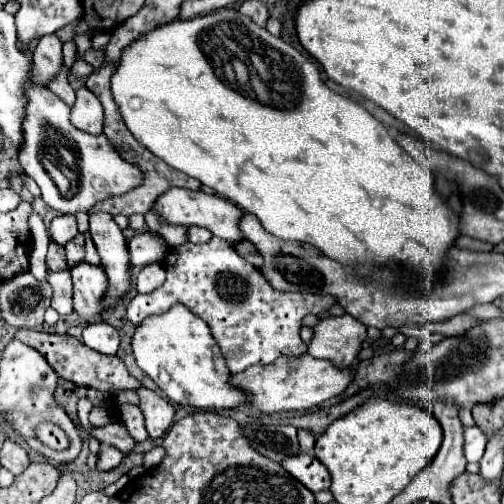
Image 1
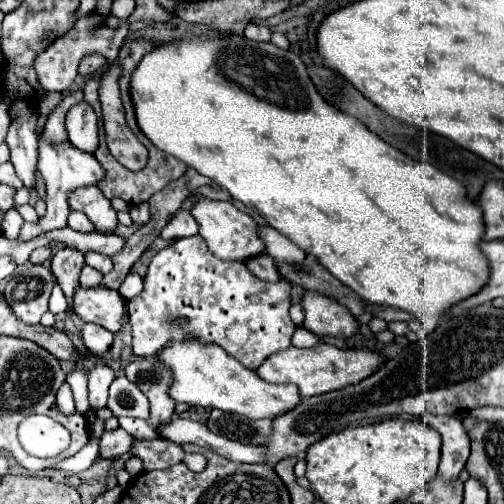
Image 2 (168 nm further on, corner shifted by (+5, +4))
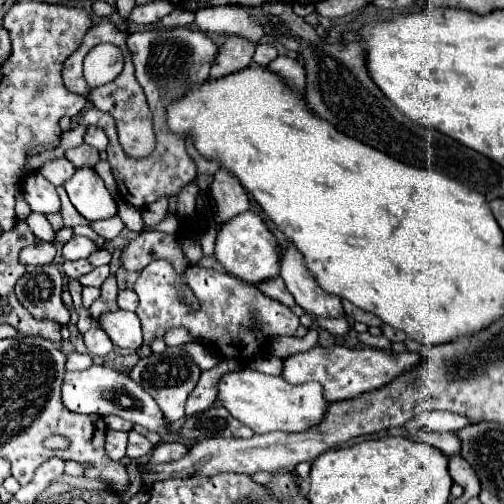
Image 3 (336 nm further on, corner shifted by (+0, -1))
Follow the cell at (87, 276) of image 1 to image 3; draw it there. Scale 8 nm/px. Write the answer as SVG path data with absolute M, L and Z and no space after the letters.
M117 309L109 313L101 313L101 317L97 319L97 325L109 335L109 339L117 347L139 349L143 345L139 317L133 311Z

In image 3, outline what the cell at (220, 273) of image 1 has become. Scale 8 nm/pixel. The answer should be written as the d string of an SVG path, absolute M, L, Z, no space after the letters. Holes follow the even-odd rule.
M165 259L153 261L141 271L133 291L139 295L135 313L141 319L145 347L151 347L155 339L165 339L169 329L183 327L195 341L215 347L225 359L251 361L259 355L259 347L263 353L271 339L293 337L299 327L299 317L287 305L267 297L255 285L195 263L189 263L189 267L179 273ZM183 285L193 291L197 299L195 305L185 303L185 295L181 293Z

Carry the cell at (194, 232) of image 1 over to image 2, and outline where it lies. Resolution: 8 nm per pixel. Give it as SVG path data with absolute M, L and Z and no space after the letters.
M178 210L170 224L162 230L164 240L176 240L176 238L186 238L198 234L198 222L194 216L190 216L188 210Z

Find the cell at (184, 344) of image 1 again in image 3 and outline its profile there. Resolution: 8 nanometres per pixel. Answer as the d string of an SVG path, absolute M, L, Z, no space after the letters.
M243 367L239 371L229 371L221 375L217 383L217 399L223 407L239 419L243 425L251 427L255 433L271 433L271 431L305 431L323 417L327 409L327 401L323 399L321 385L317 383L301 383L291 385L283 377L265 375Z

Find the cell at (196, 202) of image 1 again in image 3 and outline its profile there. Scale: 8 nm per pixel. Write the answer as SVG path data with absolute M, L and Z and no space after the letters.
M251 211L239 213L233 219L225 221L219 227L217 241L215 241L215 259L225 267L227 273L241 277L249 283L259 283L271 279L279 273L279 259L277 259L277 239L263 223L263 219Z

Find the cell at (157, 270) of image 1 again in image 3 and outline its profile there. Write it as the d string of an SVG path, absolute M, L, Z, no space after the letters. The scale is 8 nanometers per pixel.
M123 289L119 291L119 297L117 297L117 303L119 303L119 309L125 309L125 311L135 311L137 309L137 293L131 291L131 289Z

